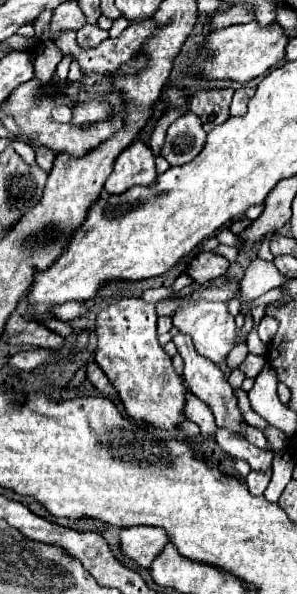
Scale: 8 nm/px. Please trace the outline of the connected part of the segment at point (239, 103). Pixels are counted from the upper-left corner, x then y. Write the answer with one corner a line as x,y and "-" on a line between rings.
250,87
236,89
234,99
232,99
232,115
244,115
248,109
248,101
252,97
254,97
254,89
250,89

